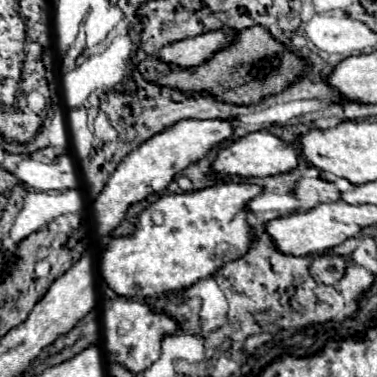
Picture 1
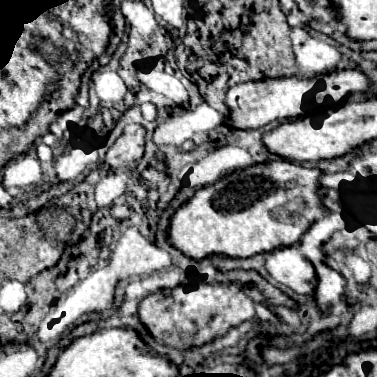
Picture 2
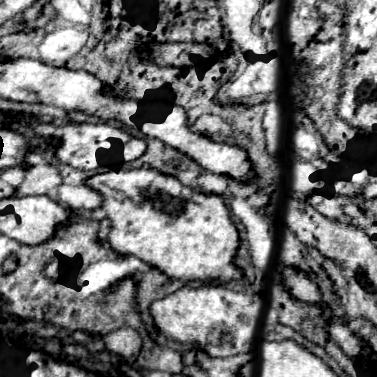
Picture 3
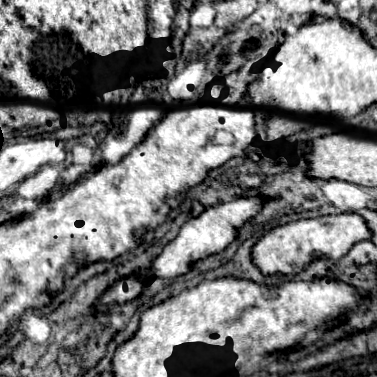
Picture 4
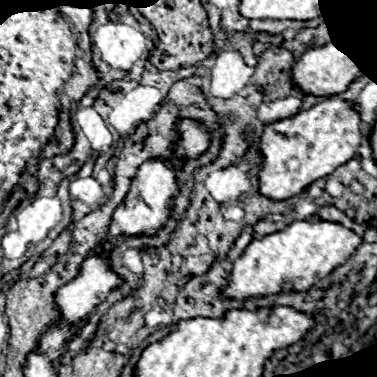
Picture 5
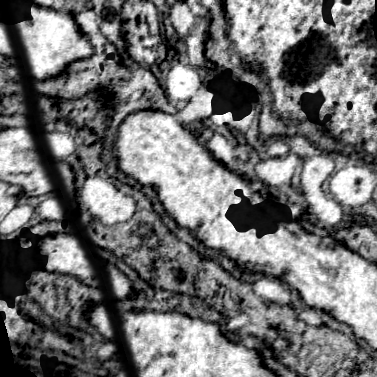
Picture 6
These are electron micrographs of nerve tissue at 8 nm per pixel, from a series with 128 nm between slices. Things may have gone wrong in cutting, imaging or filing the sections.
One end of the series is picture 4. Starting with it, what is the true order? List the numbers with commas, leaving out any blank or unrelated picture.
4, 6, 5, 2, 3, 1

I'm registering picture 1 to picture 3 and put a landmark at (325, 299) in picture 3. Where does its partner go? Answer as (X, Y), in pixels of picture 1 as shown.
(56, 295)

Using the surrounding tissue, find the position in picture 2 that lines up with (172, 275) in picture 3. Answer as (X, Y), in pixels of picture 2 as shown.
(219, 274)

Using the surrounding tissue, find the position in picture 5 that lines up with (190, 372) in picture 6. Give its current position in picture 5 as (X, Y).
(228, 364)

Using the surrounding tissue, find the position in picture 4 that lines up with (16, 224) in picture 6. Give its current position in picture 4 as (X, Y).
(374, 214)

